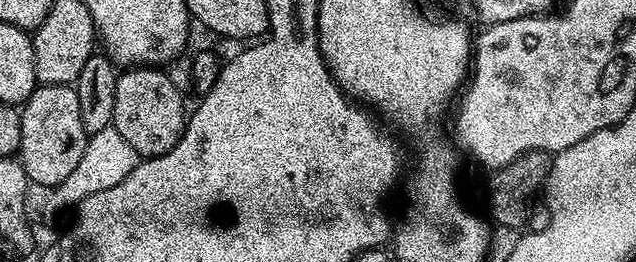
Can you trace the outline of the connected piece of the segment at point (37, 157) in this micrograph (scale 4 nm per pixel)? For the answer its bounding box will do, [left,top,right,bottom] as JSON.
[19,85,87,189]

